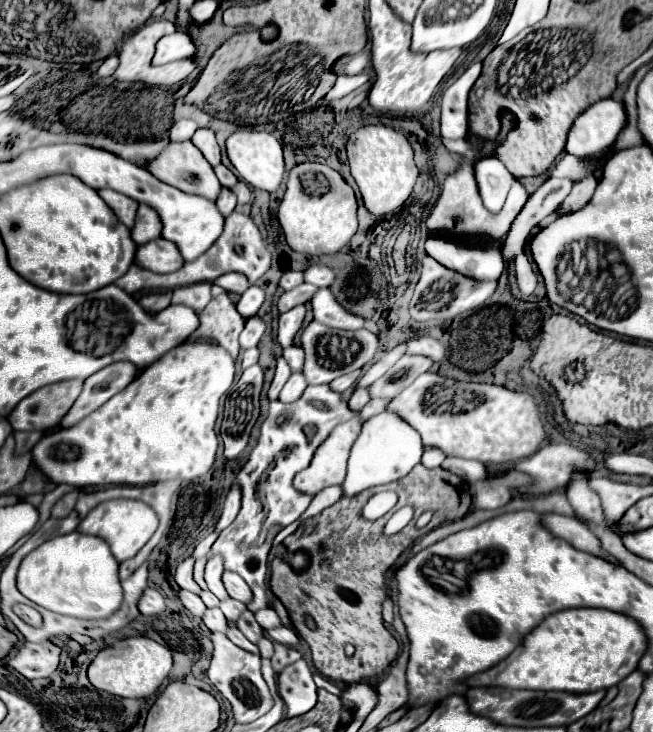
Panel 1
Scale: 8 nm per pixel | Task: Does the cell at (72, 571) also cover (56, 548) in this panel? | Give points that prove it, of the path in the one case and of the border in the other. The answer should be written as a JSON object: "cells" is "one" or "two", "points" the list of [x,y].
{"cells":"one","points":[[67,560]]}

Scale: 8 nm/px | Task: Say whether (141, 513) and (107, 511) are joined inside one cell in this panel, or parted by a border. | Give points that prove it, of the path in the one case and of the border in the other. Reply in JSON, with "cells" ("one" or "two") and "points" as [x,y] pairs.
{"cells":"one","points":[[124,521]]}

